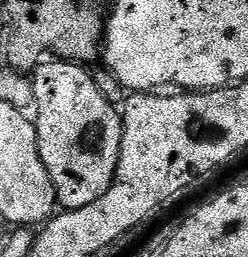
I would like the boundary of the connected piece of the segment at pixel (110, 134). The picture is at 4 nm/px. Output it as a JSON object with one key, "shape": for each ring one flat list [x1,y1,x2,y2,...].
{"shape":[[45,60,32,71,33,102,37,106,35,125,37,128,37,143,39,156,47,168,57,193,57,201,66,210,83,208,87,204,95,204,107,188,115,180,115,172,121,159,123,144,122,111,117,110,114,103,97,85,96,77,88,74,84,65,64,60]]}

